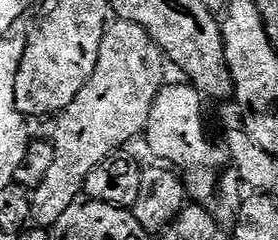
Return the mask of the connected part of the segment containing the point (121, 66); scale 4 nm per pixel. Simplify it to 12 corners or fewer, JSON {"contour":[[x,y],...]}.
{"contour":[[108,24],[73,128],[35,191],[57,223],[89,174],[144,132],[167,59],[139,25]]}

